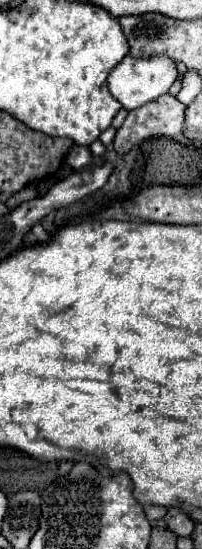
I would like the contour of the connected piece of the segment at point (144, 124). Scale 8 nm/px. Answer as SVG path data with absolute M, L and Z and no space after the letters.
M171 94L153 100L151 104L145 104L143 108L135 108L129 112L129 116L125 118L123 126L117 130L115 140L113 140L113 148L117 154L127 154L131 148L139 146L141 142L145 142L147 138L155 138L155 136L167 136L167 138L175 138L177 134L183 132L183 124L185 124L185 106Z

